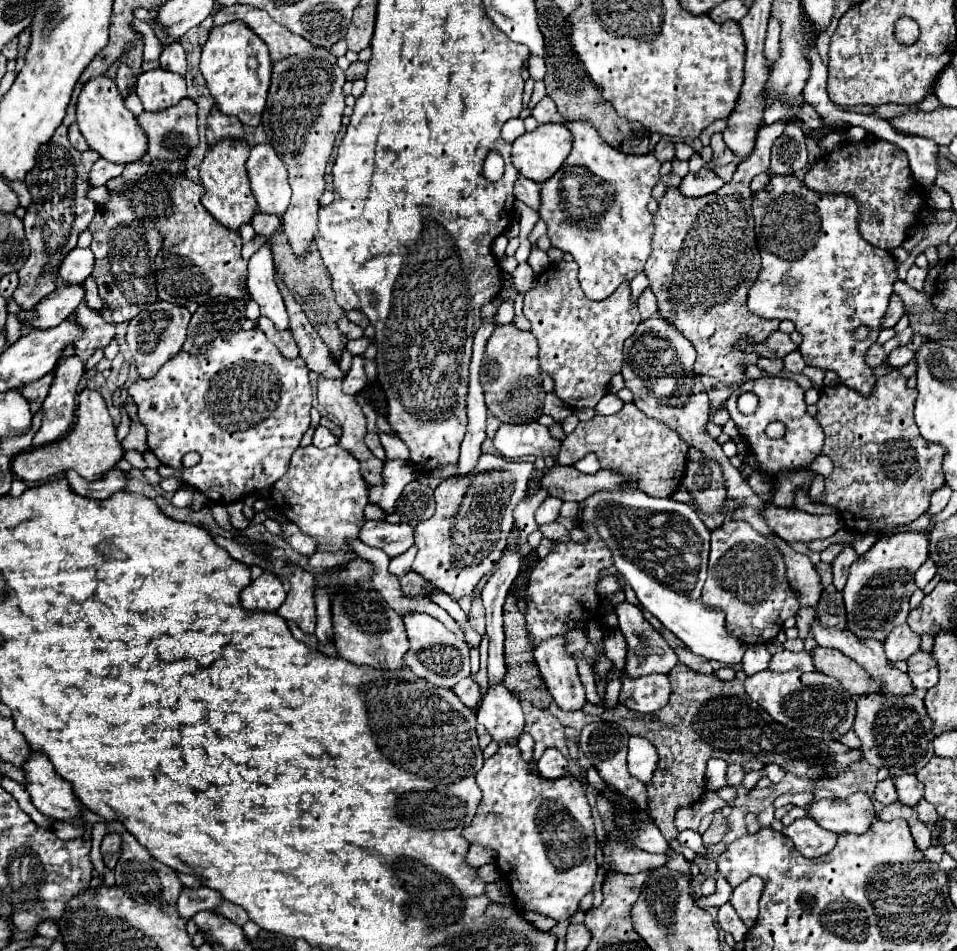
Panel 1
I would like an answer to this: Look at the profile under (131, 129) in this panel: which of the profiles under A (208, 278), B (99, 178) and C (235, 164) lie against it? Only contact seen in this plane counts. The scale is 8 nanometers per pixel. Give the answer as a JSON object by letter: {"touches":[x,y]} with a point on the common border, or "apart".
{"A":{"touches":[135,161]},"B":{"touches":[111,162]},"C":"apart"}

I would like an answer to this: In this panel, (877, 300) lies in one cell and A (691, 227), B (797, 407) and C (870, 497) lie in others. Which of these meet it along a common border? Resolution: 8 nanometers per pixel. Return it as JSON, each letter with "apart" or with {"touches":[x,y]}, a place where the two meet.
{"A":{"touches":[758,269]},"B":"apart","C":{"touches":[859,392]}}

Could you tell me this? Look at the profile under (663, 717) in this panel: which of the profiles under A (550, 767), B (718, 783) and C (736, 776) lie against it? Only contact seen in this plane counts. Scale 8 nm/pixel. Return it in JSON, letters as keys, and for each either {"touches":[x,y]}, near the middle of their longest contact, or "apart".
{"A":"apart","B":{"touches":[705,769]},"C":{"touches":[735,762]}}

